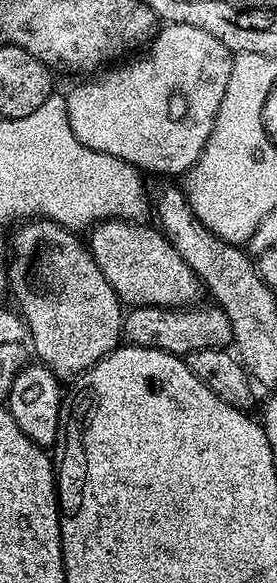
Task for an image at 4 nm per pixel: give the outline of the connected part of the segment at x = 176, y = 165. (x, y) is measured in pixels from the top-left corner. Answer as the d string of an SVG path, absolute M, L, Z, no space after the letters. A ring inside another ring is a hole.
M178 22L162 25L140 56L106 69L101 72L106 74L64 95L71 132L79 144L129 162L142 172L154 170L157 174L184 175L197 163L211 136L232 63L230 50L215 40L215 36L203 32L203 28L191 28Z

